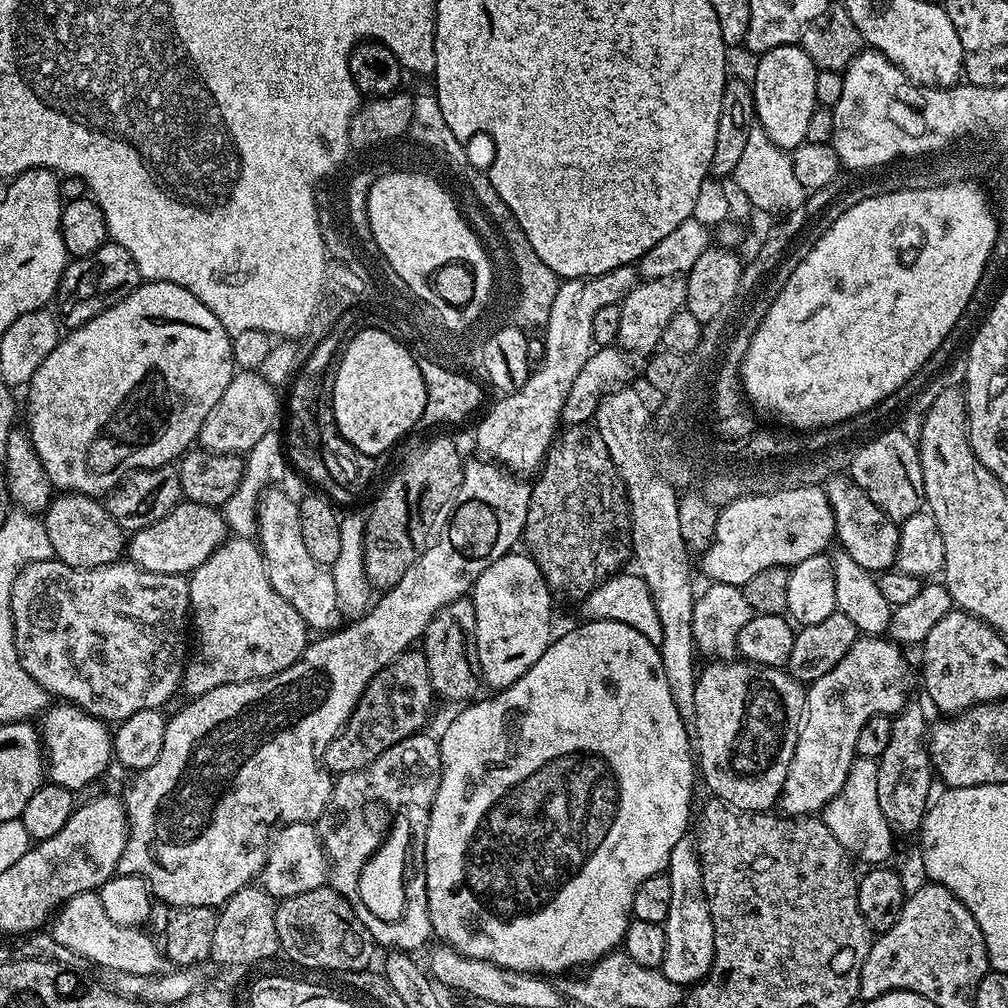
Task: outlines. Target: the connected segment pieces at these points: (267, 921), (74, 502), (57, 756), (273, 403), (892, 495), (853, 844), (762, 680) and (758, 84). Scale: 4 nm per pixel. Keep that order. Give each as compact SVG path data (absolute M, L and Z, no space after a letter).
M249 886L238 890L222 905L218 912L218 926L214 926L214 946L211 963L225 964L228 968L240 968L243 964L253 966L259 959L275 957L280 952L278 930L274 930L274 914L277 901L259 886Z
M56 494L48 503L42 519L50 543L54 545L54 557L66 566L97 568L115 564L125 555L126 533L110 518L107 507L95 496Z
M56 702L43 713L44 725L38 731L42 737L46 757L46 776L63 788L79 790L98 779L114 760L112 732L103 720L86 714L76 704Z
M253 370L237 371L223 392L223 398L216 403L215 410L203 423L198 442L207 452L246 454L259 439L268 436L278 418L277 389L259 373Z
M884 432L881 436L873 438L869 444L864 444L855 450L850 460L850 475L852 481L882 510L887 516L897 522L918 514L925 507L924 479L922 478L922 466L920 465L920 450L915 439L912 440L904 432Z
M870 758L853 760L846 774L846 782L842 782L836 797L824 807L822 819L830 834L834 834L834 838L838 838L840 845L857 861L865 860L868 866L884 866L891 861L888 859L892 856L894 833L878 806L876 761Z
M712 662L708 669L701 671L696 678L696 689L694 690L695 709L697 710L696 732L694 735L694 752L698 757L698 772L708 783L708 788L713 797L725 800L734 806L738 806L747 812L767 812L777 807L780 799L780 791L788 777L790 762L796 753L796 729L800 726L800 717L804 715L805 689L799 680L789 676L784 668L765 668L763 664L749 664L739 662Z
M799 44L778 46L763 53L756 64L756 73L750 76L752 106L758 127L768 135L774 146L785 150L797 148L808 139L810 114L817 108L814 94L816 63Z

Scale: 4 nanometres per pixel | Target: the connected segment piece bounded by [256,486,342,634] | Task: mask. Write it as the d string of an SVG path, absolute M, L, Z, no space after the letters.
M280 486L269 487L261 495L256 505L258 547L264 554L264 565L268 571L270 586L275 592L282 594L282 598L286 598L286 602L290 602L290 606L294 606L294 610L298 610L298 614L302 614L304 623L308 625L309 629L316 631L317 628L317 633L327 634L341 627L342 624L338 594L334 590L334 578L327 567L319 565L318 562L314 562L314 559L310 558L310 553L306 550L302 540L299 503L295 499L292 501L282 489L283 487Z

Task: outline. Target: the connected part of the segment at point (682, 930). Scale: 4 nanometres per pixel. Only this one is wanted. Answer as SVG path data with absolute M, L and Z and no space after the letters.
M691 839L679 840L674 846L666 875L670 878L670 914L666 914L663 922L666 958L662 970L670 982L691 986L703 981L712 969L714 958L714 922L710 918L708 899L702 886L702 870L696 856L696 845Z

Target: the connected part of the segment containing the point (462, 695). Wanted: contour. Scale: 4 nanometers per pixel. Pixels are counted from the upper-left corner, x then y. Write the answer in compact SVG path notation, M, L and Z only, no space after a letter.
M461 598L442 606L426 626L422 637L422 651L430 670L432 690L439 699L441 696L444 700L472 702L481 695L482 681L480 667L474 659L475 650L476 619L471 599Z

